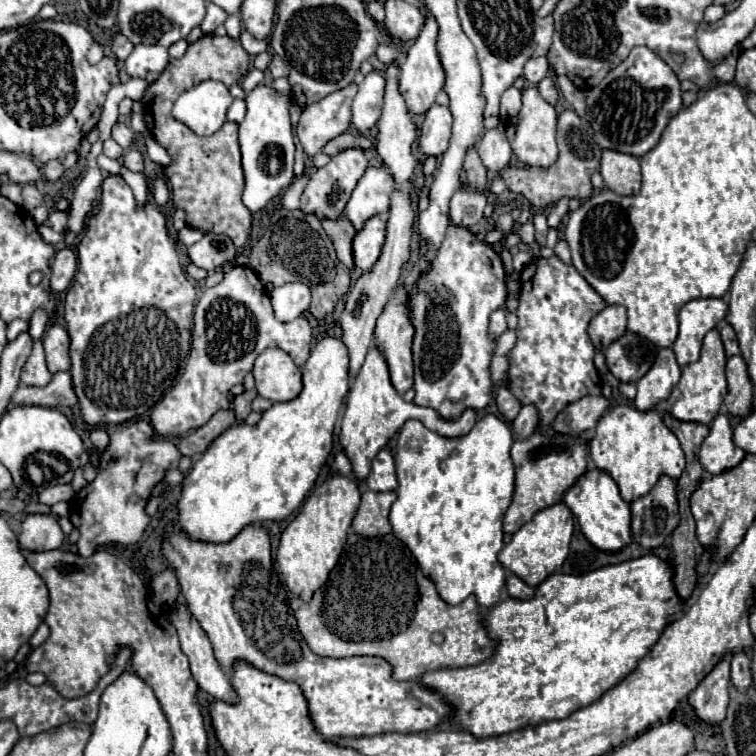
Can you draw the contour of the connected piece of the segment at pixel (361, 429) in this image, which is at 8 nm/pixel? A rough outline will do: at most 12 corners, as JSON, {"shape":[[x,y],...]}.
{"shape":[[373,345],[347,395],[341,441],[355,477],[407,419],[467,435],[477,413],[445,421],[407,403]]}

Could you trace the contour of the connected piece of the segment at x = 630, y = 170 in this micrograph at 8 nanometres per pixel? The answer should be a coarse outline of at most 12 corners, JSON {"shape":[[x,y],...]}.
{"shape":[[603,151],[601,177],[617,195],[637,195],[639,159]]}

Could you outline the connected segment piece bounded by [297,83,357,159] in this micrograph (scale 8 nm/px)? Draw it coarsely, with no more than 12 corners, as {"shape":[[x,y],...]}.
{"shape":[[357,85],[301,113],[297,135],[311,159],[351,125]]}

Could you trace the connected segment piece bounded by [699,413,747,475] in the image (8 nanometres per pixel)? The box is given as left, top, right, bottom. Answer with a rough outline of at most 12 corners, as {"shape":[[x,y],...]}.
{"shape":[[719,413],[701,445],[709,475],[737,467],[747,453],[733,443],[727,415]]}

